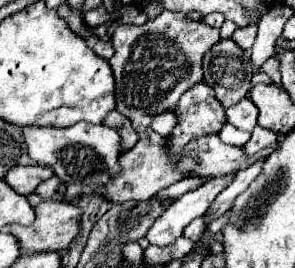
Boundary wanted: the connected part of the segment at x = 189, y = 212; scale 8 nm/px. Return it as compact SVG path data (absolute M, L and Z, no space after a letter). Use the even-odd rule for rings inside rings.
M226 173L226 175L220 175L220 177L212 177L202 187L198 187L196 191L178 197L164 211L164 215L160 215L154 221L154 225L150 227L150 231L146 235L146 239L150 241L150 245L158 245L158 247L172 245L182 235L184 227L192 219L206 215L206 211L210 209L212 201L216 199L216 195L226 185L230 185L234 177L236 177L236 173Z

